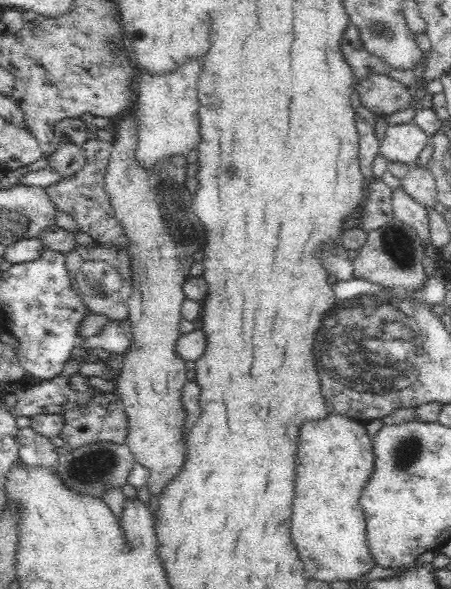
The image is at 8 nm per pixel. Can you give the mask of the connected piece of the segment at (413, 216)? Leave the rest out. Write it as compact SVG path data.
M401 187L393 193L392 208L397 221L416 231L416 235L422 240L424 250L432 246L427 210L417 205L414 199L408 198Z

